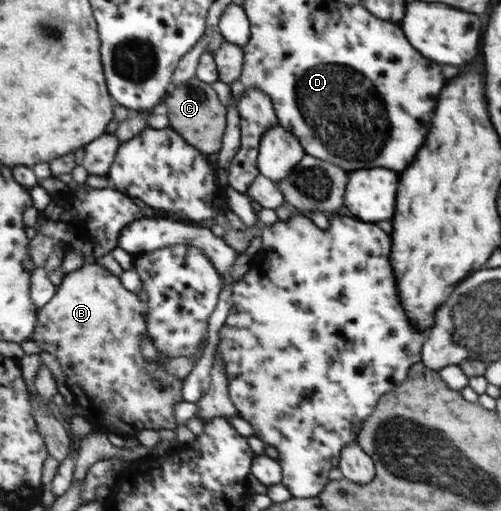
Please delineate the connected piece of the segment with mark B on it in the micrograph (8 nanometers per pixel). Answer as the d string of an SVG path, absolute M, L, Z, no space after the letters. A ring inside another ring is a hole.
M84 263L78 269L63 275L50 301L38 309L38 321L35 323L31 341L40 347L40 351L50 353L58 360L65 385L71 390L74 406L80 408L81 416L94 427L111 437L136 437L140 430L159 430L176 428L172 406L182 401L183 381L164 370L164 355L158 353L152 362L144 361L140 355L140 341L146 337L144 323L144 303L130 291L126 291L116 275L110 275L101 265Z

